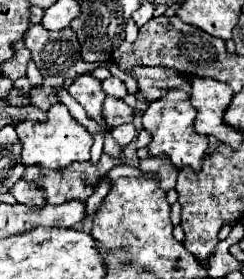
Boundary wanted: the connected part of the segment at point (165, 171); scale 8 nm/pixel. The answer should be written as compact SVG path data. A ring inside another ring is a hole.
M158 157L158 159L142 159L140 161L140 169L154 173L158 179L158 187L164 191L174 189L176 185L176 177L178 177L178 169L166 159L166 157Z

